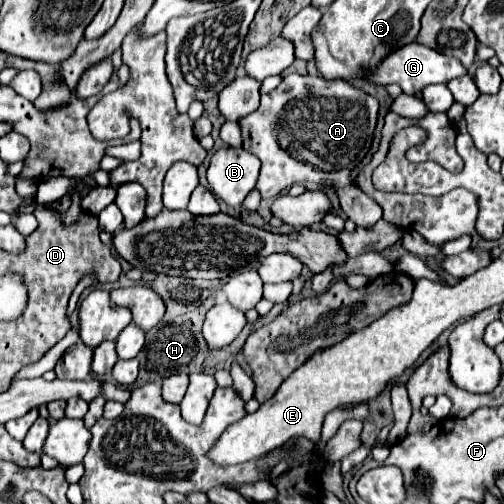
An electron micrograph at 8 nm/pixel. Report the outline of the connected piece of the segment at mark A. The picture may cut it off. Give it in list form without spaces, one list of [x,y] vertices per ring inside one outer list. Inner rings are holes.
[[[284,75],[282,83],[262,95],[260,107],[238,119],[242,147],[262,163],[256,189],[270,199],[294,183],[340,187],[340,207],[356,225],[372,227],[380,217],[380,205],[350,179],[356,161],[366,157],[378,121],[378,101],[346,81],[324,81],[318,75]]]

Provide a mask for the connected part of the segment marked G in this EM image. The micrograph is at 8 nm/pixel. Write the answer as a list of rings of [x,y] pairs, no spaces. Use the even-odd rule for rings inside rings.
[[[410,43],[408,47],[402,47],[400,51],[394,51],[392,55],[388,55],[388,59],[384,59],[384,63],[380,63],[378,75],[376,75],[376,71],[370,75],[370,81],[380,83],[380,85],[396,83],[402,87],[402,91],[406,95],[414,95],[416,91],[422,91],[426,85],[448,83],[464,73],[466,73],[466,67],[456,57],[446,57],[444,53],[438,53],[426,45]]]

